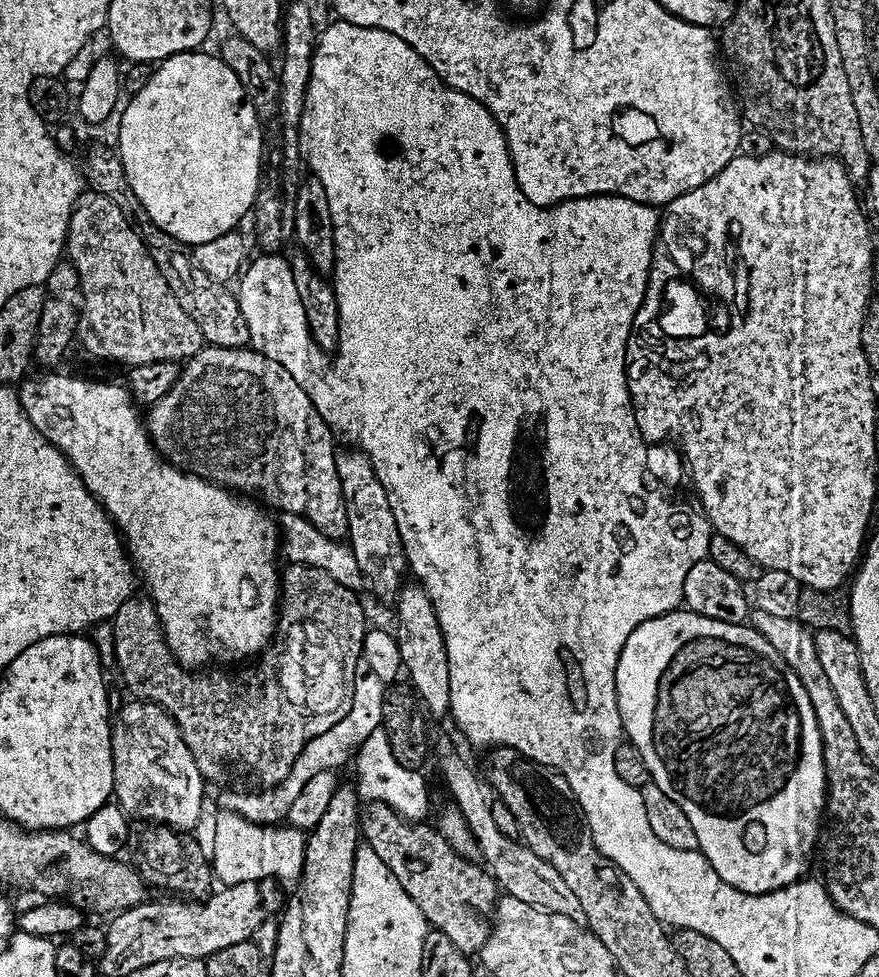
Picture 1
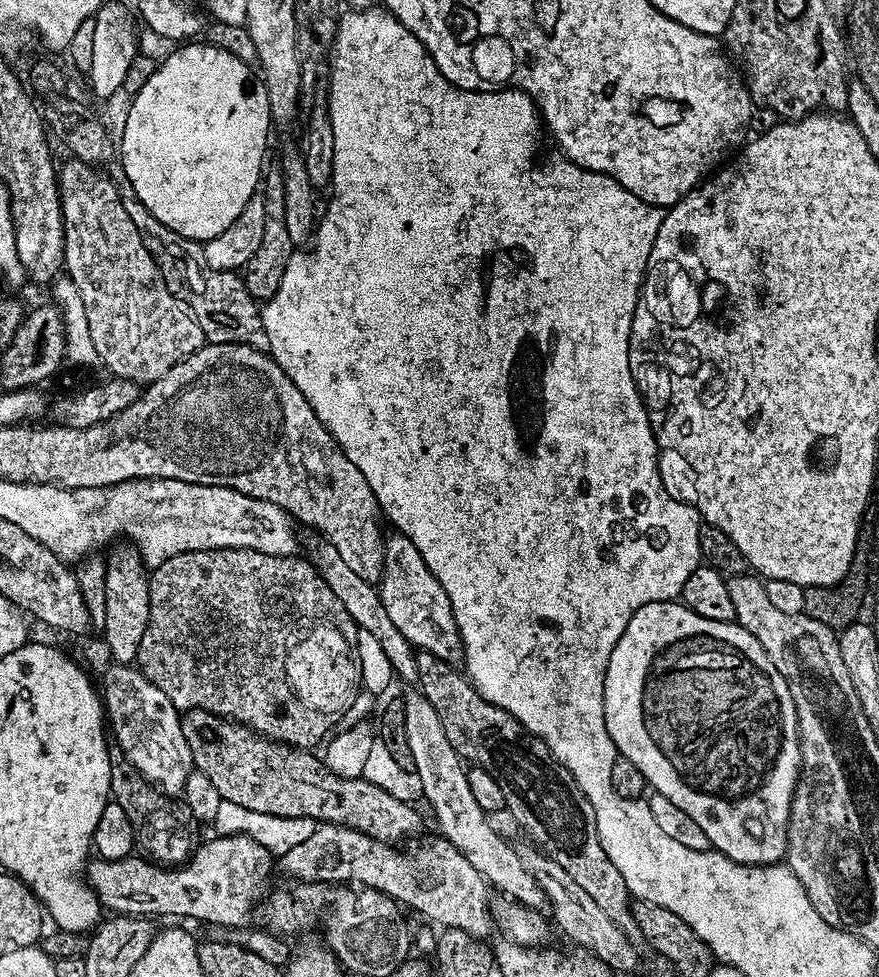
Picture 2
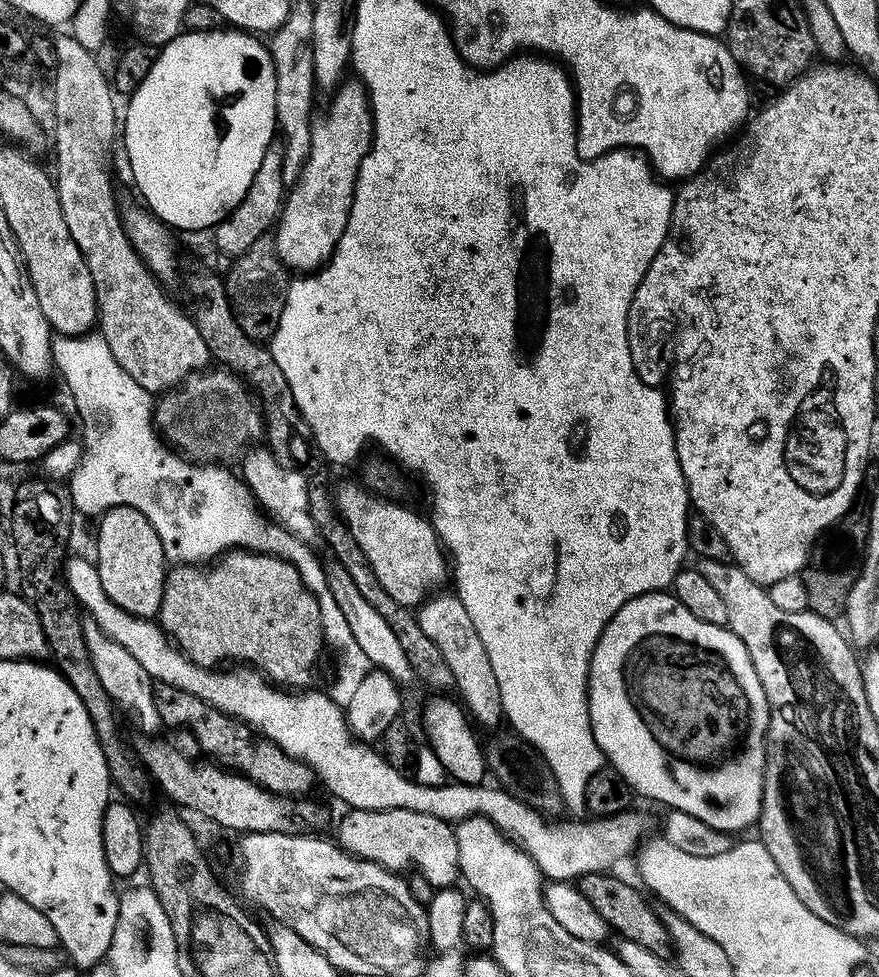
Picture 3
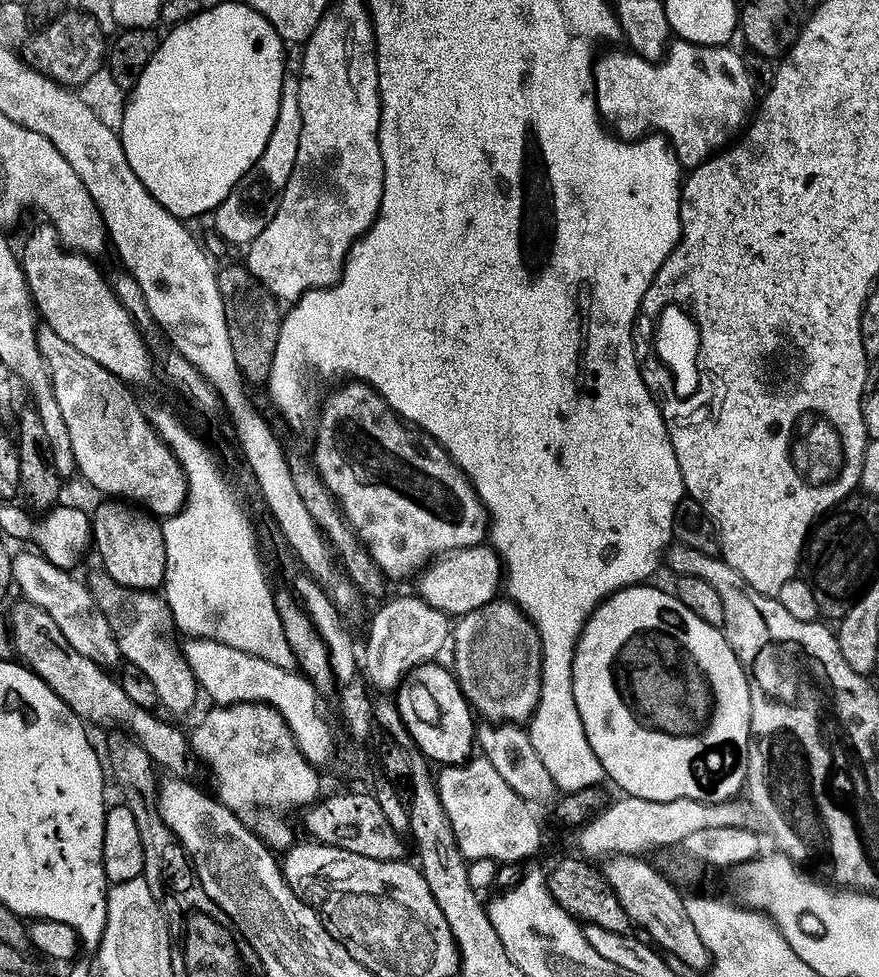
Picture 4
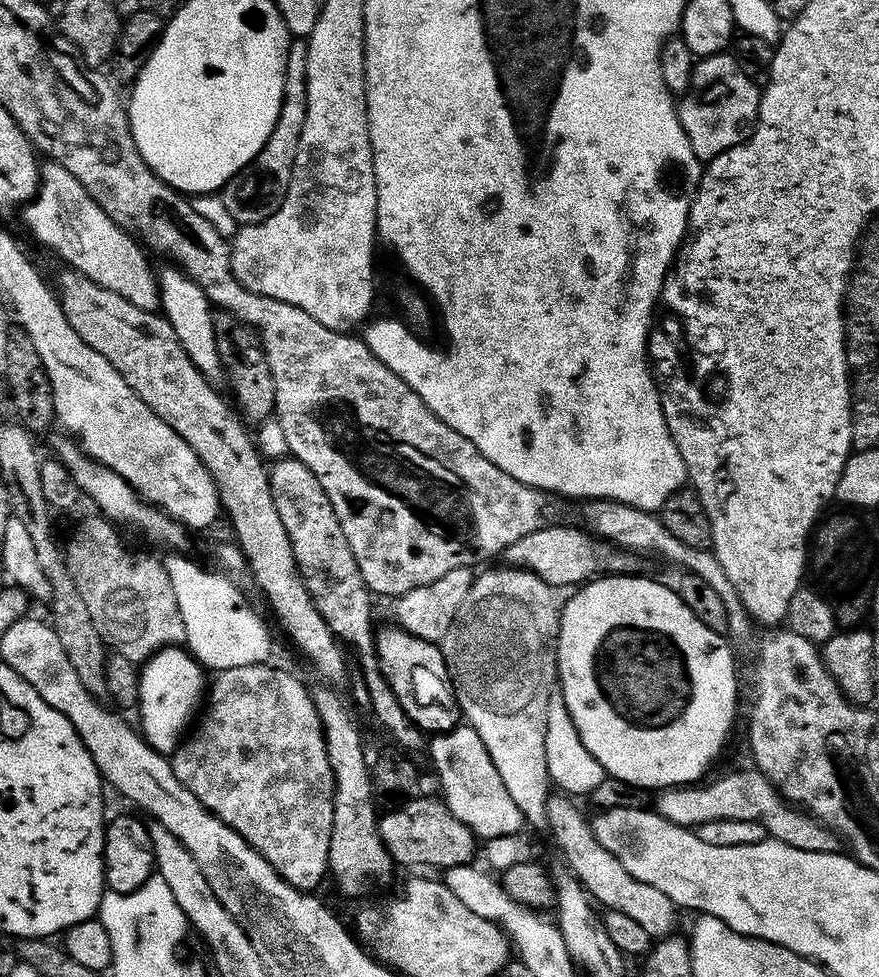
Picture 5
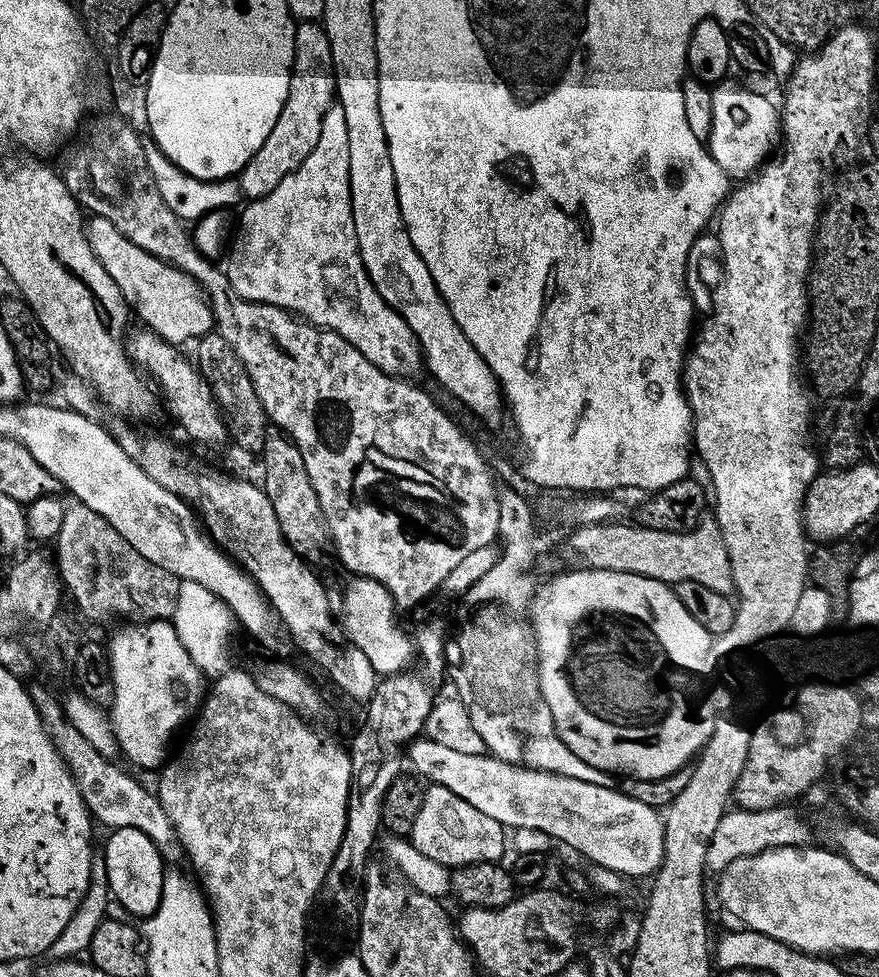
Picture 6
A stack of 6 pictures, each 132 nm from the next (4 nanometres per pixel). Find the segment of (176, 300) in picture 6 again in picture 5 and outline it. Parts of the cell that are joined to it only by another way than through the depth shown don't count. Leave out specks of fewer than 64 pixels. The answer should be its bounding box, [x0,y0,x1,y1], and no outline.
[23,162,160,312]

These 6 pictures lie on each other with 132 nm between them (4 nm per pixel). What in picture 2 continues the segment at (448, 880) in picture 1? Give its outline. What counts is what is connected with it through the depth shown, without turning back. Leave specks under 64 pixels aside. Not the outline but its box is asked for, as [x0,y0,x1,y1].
[180,708,420,842]

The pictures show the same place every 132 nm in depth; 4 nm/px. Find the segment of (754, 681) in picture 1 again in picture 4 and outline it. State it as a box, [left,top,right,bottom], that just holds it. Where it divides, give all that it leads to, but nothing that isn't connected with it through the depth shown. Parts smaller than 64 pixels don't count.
[572,583,750,804]

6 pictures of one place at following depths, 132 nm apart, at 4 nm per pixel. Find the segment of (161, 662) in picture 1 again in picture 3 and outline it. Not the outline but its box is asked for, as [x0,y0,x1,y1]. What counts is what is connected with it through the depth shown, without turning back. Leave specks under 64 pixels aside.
[158,550,326,690]

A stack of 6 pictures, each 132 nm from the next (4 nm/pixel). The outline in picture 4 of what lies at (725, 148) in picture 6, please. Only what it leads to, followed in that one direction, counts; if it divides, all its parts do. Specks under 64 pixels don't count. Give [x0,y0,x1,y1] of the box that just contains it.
[594,39,754,170]

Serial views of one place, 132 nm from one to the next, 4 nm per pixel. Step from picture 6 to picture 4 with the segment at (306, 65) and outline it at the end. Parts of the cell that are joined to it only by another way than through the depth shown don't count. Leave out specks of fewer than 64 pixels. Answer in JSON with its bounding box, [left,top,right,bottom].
[210,75,302,245]

